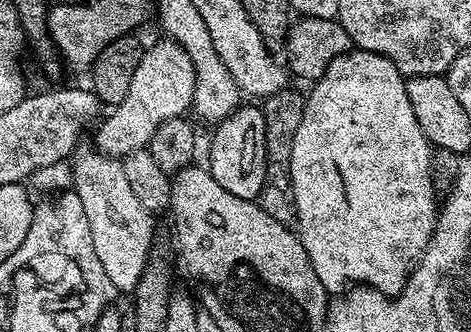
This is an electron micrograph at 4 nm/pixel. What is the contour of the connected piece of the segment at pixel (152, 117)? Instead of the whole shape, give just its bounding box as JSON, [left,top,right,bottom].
[95,38,196,158]

